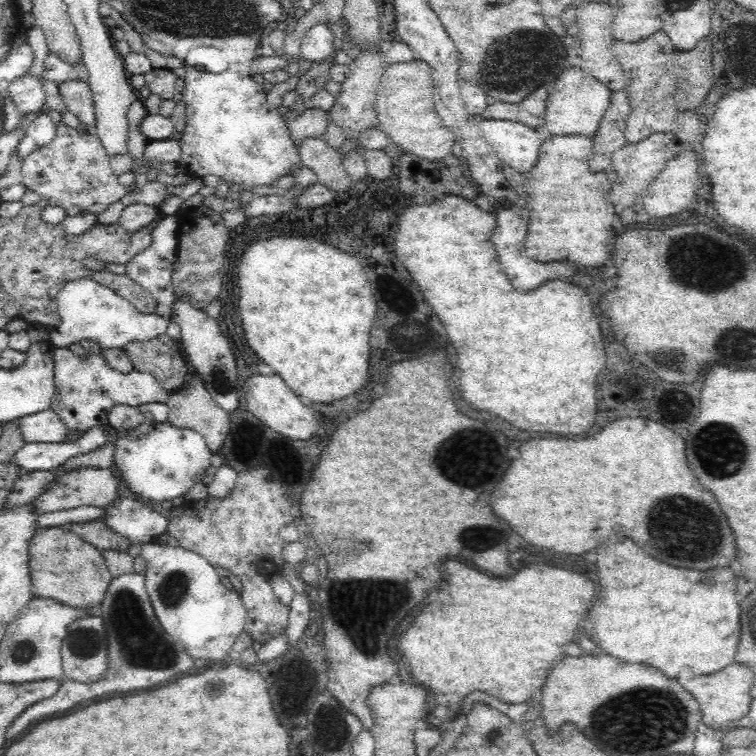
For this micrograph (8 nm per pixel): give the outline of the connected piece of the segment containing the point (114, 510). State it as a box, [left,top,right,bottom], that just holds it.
[105,497,168,544]

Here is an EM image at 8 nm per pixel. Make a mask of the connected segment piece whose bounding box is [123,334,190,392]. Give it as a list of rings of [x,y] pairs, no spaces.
[[[166,334],[146,342],[129,342],[123,349],[132,361],[134,371],[150,373],[166,391],[177,392],[186,384],[190,372],[186,360],[180,355],[179,345]]]

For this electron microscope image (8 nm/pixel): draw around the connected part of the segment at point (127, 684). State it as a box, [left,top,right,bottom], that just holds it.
[5,572,196,746]

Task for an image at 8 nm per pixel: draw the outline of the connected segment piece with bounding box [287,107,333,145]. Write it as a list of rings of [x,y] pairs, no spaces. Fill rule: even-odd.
[[[309,107],[301,115],[287,124],[288,132],[296,145],[300,144],[300,140],[306,136],[321,138],[325,134],[328,124],[333,122],[329,111],[321,108]]]

